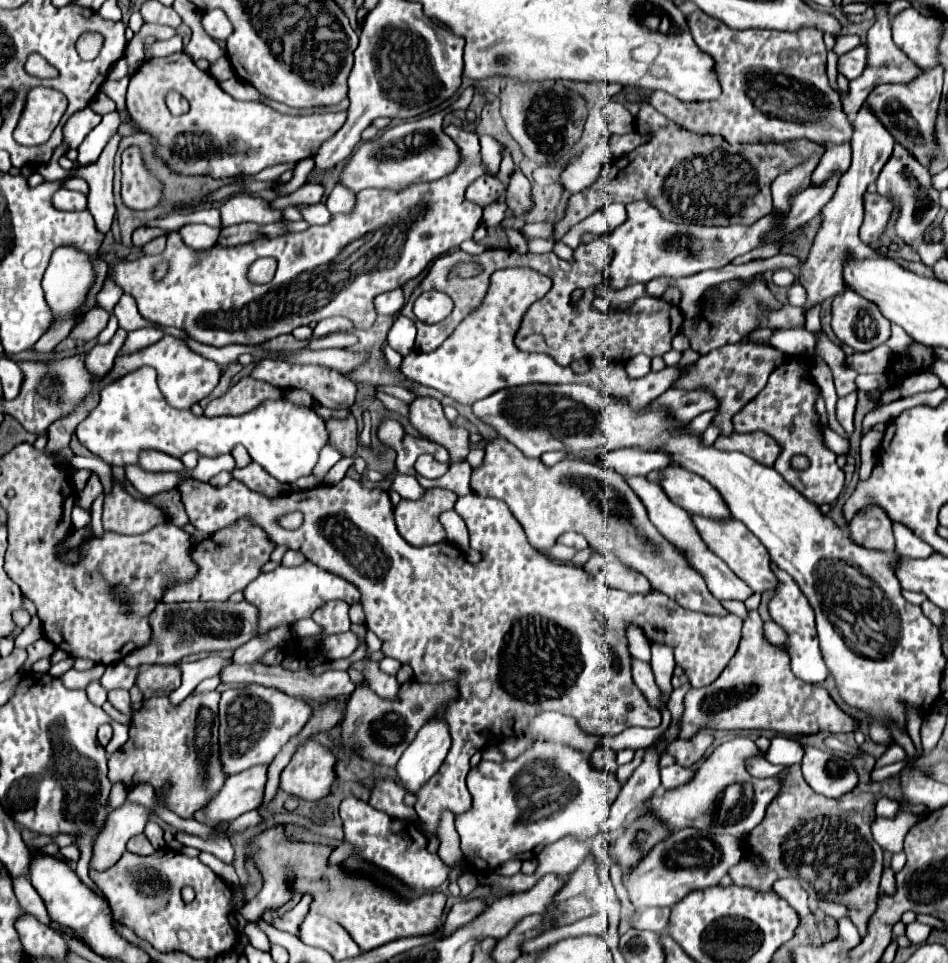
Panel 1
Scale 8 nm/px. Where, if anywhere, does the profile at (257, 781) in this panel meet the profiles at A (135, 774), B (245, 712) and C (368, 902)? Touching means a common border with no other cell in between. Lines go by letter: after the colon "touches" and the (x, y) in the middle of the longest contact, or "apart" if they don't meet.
A: touches (211, 798)
B: touches (247, 768)
C: apart

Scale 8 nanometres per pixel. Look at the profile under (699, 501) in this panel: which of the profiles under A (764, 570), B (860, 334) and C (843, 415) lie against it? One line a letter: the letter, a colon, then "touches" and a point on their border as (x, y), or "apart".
A: touches (710, 516)
B: apart
C: apart

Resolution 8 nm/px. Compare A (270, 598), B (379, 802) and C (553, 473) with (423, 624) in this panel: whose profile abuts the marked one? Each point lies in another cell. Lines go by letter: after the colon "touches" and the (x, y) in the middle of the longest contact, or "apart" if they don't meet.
A: touches (337, 575)
B: touches (415, 812)
C: touches (513, 517)

